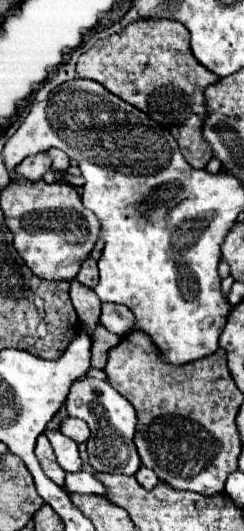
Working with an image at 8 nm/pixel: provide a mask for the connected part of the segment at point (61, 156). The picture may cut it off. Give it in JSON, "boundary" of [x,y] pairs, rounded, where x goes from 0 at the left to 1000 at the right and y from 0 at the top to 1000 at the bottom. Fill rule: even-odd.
{"boundary":[[[213,279],[213,282],[197,282],[197,290],[205,290],[205,298],[213,298],[213,316],[221,316],[221,320],[238,320],[238,324],[270,324],[270,320],[279,320],[287,298],[279,298],[254,282]]]}

